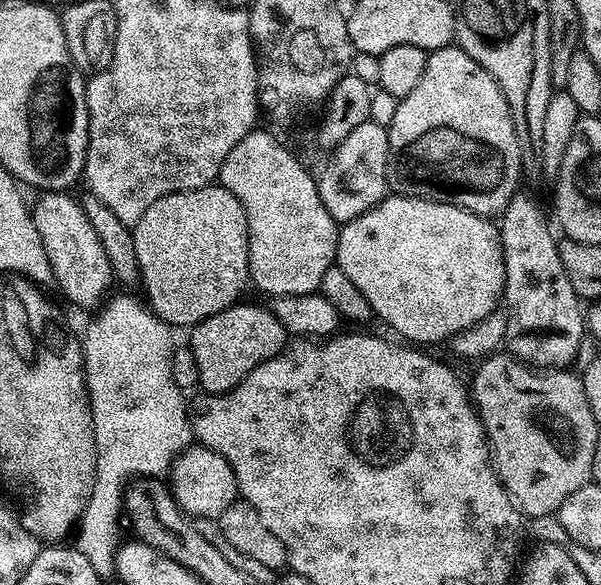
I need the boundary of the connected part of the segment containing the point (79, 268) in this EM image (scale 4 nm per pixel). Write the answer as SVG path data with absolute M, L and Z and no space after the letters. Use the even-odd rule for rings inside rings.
M65 192L42 193L41 199L35 204L32 203L31 213L35 228L39 232L39 240L43 240L43 249L47 252L47 260L51 264L55 286L65 293L67 301L92 311L106 301L110 293L109 282L114 281L113 269L80 201L76 197L68 198L69 196Z

